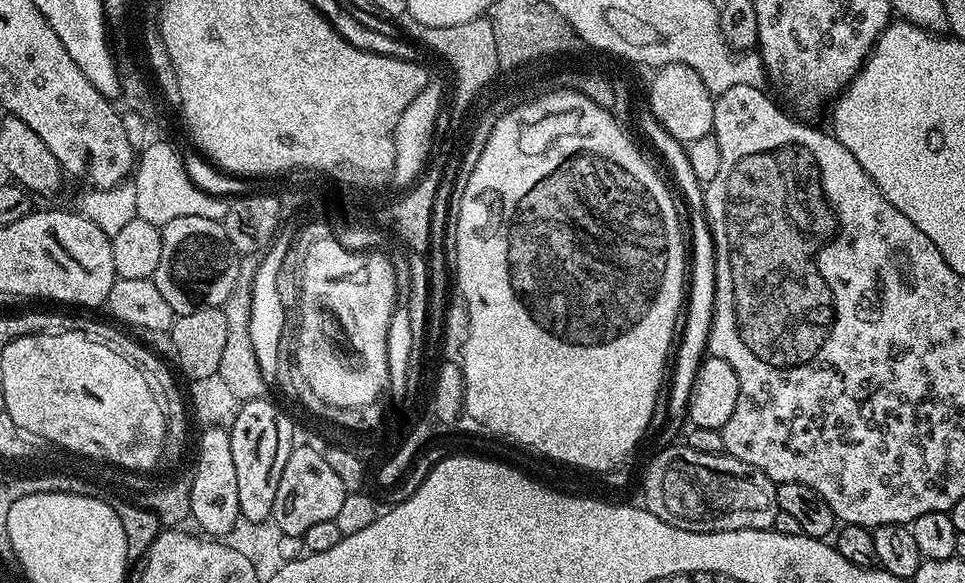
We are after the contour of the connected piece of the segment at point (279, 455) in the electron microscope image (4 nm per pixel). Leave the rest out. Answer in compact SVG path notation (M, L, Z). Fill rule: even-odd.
M268 398L250 400L239 405L240 413L231 417L230 454L234 454L234 470L238 474L238 506L244 520L262 523L274 510L274 494L278 494L278 482L286 458L290 458L296 432L292 420ZM237 414L237 416L236 416ZM236 416L236 417L235 417Z

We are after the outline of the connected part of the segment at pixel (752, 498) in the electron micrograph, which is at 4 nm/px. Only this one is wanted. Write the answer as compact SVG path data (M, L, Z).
M687 446L661 447L644 472L643 507L670 526L691 532L768 530L781 512L773 480L727 454L706 454Z

